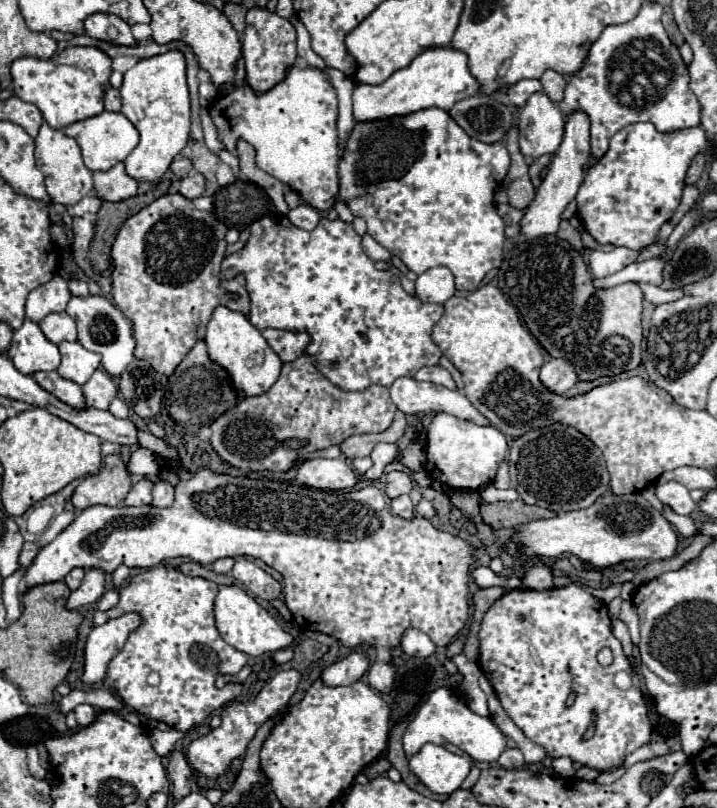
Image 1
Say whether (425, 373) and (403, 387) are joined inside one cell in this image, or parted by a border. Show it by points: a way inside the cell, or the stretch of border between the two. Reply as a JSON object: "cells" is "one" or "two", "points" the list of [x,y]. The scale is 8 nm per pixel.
{"cells":"two","points":[[414,377],[416,380],[433,382],[434,384],[445,386],[447,389],[450,390],[457,391],[459,389]]}

